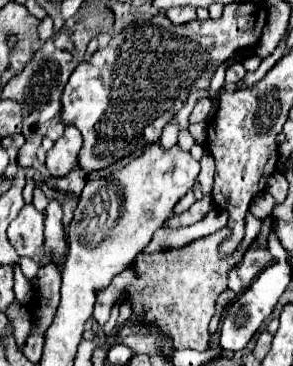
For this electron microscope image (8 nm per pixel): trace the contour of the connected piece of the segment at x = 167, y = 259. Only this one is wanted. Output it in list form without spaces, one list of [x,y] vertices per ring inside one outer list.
[[[247,212],[245,218],[245,238],[237,252],[229,258],[219,258],[219,244],[231,234],[229,228],[213,232],[209,236],[197,238],[183,248],[169,248],[161,254],[139,254],[135,258],[133,270],[137,280],[125,288],[123,302],[129,302],[133,312],[131,318],[137,318],[141,324],[151,326],[159,334],[171,340],[173,350],[207,350],[209,348],[209,322],[215,314],[215,302],[221,292],[227,290],[227,274],[231,268],[237,268],[243,260],[243,254],[253,244],[261,229],[263,220]]]

